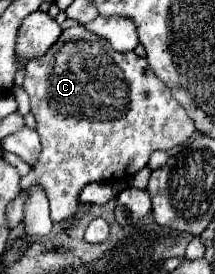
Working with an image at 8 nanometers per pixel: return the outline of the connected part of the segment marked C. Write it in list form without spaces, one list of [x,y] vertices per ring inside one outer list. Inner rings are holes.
[[[82,25],[64,29],[62,37],[48,49],[44,57],[32,59],[26,65],[24,89],[30,95],[36,131],[42,141],[42,153],[34,171],[22,179],[22,191],[26,191],[32,183],[40,183],[50,199],[54,223],[76,219],[80,209],[78,195],[84,185],[92,181],[110,181],[110,177],[120,179],[126,175],[136,175],[148,165],[154,151],[170,151],[182,145],[196,131],[184,107],[154,75],[144,57],[138,57],[134,51],[114,51],[106,39],[86,31]]]

